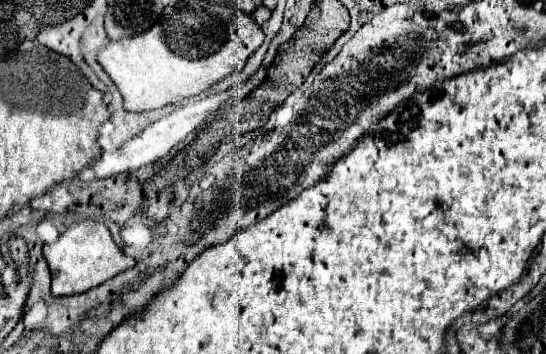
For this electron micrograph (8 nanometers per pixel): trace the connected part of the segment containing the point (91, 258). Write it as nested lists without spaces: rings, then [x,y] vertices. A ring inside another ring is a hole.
[[[79,220],[71,224],[55,242],[43,246],[43,256],[51,270],[51,294],[73,296],[97,288],[105,280],[135,266],[135,258],[127,256],[111,238],[107,226],[97,220]]]

